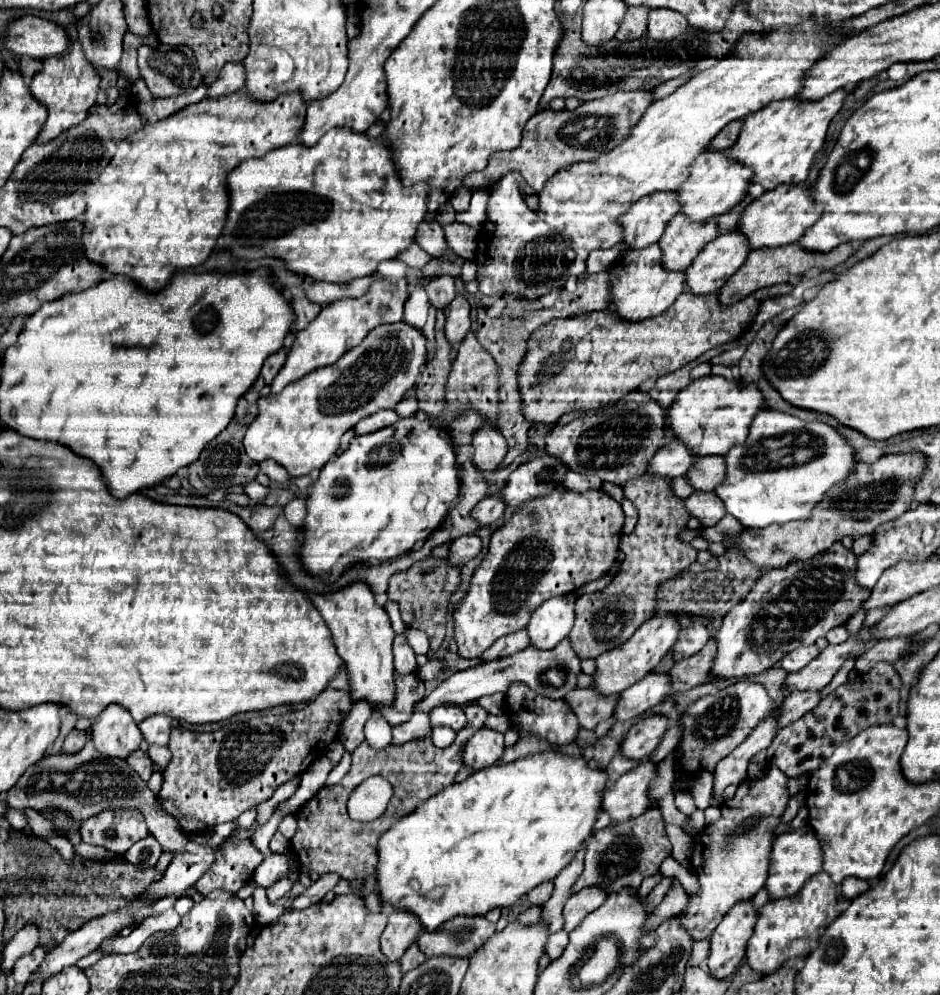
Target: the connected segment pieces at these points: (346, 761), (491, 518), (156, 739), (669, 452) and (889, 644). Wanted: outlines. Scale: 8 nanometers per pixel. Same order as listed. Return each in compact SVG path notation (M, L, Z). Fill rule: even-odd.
M346 752L346 754L344 754L344 758L340 760L340 764L336 764L336 766L332 768L332 772L328 774L326 784L328 784L328 786L334 786L334 782L340 782L340 780L346 776L348 768L350 768L350 754Z
M496 494L496 496L490 496L490 498L480 500L480 502L472 508L470 516L472 516L480 526L490 526L492 522L496 522L496 520L504 514L504 510L506 510L506 506L504 506L504 502L502 502L502 500L498 498L498 494Z
M150 716L144 722L140 722L138 726L140 726L140 732L142 732L142 736L148 744L158 744L158 746L168 744L168 736L170 736L170 730L172 730L170 718Z
M668 440L662 446L662 450L658 450L652 456L646 474L648 476L658 476L658 478L684 476L694 460L696 458L686 450L686 446L682 446L678 440Z
M892 638L886 642L876 642L872 648L862 652L862 656L856 660L854 670L858 674L866 674L882 660L884 662L896 662L904 654L904 650L910 642L912 642L912 638Z

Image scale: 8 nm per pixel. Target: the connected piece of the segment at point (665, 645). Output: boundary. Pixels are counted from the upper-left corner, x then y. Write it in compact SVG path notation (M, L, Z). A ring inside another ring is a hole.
M658 614L646 620L622 646L616 646L614 650L608 650L596 658L592 690L596 690L602 696L612 696L636 684L646 674L650 674L654 666L662 660L662 656L674 646L676 634L678 634L678 620L672 614Z

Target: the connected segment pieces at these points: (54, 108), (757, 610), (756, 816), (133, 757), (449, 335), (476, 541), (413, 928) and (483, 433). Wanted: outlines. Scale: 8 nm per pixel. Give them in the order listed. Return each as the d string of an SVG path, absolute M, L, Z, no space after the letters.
M78 40L70 42L70 54L66 54L64 58L46 58L44 68L30 82L32 96L36 98L36 102L44 104L48 110L48 118L46 118L36 142L46 144L46 142L58 138L60 134L64 134L66 130L84 122L90 108L96 104L98 84L100 84L100 78L98 78L94 66L90 66L90 62L86 62L86 58L82 54L82 46L78 46Z
M838 542L826 554L820 554L806 562L792 562L790 566L780 570L766 570L758 578L750 594L722 618L722 624L714 636L718 650L710 668L712 678L742 678L750 674L760 674L780 662L786 652L798 646L810 646L818 638L826 636L828 630L846 624L848 618L858 612L866 594L870 594L854 582L854 558L854 552L846 550Z
M770 766L768 772L758 780L744 780L738 786L736 796L732 800L722 802L720 820L714 822L714 824L708 824L704 828L704 832L696 836L692 856L690 856L690 864L692 864L692 868L696 872L696 878L698 878L698 892L688 894L688 898L690 898L688 908L678 914L680 926L690 934L692 940L706 940L734 904L746 902L748 898L752 898L764 886L768 866L770 866L770 862L768 862L770 860L770 846L774 842L772 830L780 824L780 818L782 818L782 814L786 810L786 804L788 804L786 782L788 782L786 774L782 774L782 770L778 770L776 766Z
M136 750L134 754L130 754L130 758L126 760L128 764L130 764L130 768L144 780L144 782L148 782L150 780L150 776L152 776L152 760L142 752L142 750Z
M456 296L446 308L446 326L444 334L450 344L460 344L470 332L470 304L464 296Z
M466 534L450 542L450 552L448 552L448 564L450 566L464 566L470 562L478 552L480 552L480 538L476 534Z
M394 910L388 918L388 924L380 938L380 950L390 962L398 962L402 954L416 942L418 932L418 918L414 914L406 914L406 910Z
M484 424L484 428L474 434L474 450L476 468L482 472L492 472L502 464L508 446L492 424Z

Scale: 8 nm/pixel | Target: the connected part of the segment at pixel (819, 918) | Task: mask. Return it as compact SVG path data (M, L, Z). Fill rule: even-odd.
M826 872L814 874L798 894L790 898L782 898L778 902L764 904L758 910L754 934L746 946L748 966L758 974L772 974L788 958L806 954L810 942L816 942L824 934L826 926L836 920L838 916L836 904L838 904L836 886L834 882L830 882L830 876Z

